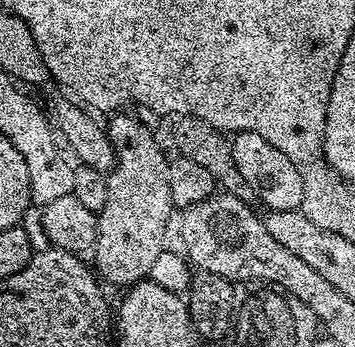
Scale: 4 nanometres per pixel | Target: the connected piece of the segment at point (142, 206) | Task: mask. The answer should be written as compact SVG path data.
M116 114L111 117L112 120L108 126L106 124L106 133L109 142L112 144L112 148L115 152L115 164L111 168L111 171L107 173L106 179L108 181L108 197L106 198L106 206L102 206L102 210L96 218L96 242L94 245L94 253L96 252L96 264L94 263L94 272L101 281L104 280L108 284L124 284L123 286L131 286L139 284L141 280L145 279L149 275L151 268L154 266L154 262L157 261L158 256L166 249L166 243L164 239L168 236L168 219L171 218L172 212L174 213L174 205L172 202L172 191L170 190L170 178L168 177L168 161L169 157L164 156L162 149L156 145L156 140L152 137L152 132L143 124L140 120L135 120L132 116L120 116L124 114Z

